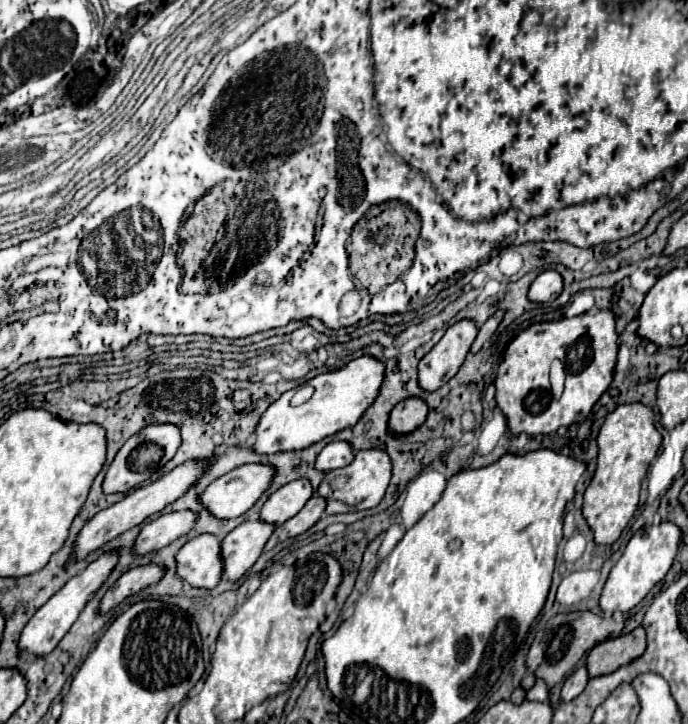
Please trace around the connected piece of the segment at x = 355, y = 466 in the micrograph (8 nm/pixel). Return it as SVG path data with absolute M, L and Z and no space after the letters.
M366 449L356 451L354 461L348 467L328 471L318 487L318 495L326 499L326 513L350 513L350 511L364 511L376 507L390 483L392 477L392 465L386 451L380 449Z

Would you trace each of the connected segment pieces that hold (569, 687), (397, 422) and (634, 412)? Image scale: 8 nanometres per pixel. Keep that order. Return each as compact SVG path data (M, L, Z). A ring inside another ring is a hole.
M580 665L580 667L564 681L564 685L562 685L562 701L568 703L568 701L572 701L574 697L578 697L578 695L584 691L586 683L588 683L588 671L586 671L584 665Z
M410 397L406 401L400 401L388 419L388 431L394 435L408 435L414 429L418 429L428 415L428 407L422 399Z
M642 403L618 405L606 415L598 433L598 467L584 491L584 519L594 533L594 541L612 545L628 521L634 517L640 499L640 487L650 461L656 457L662 443L660 431L654 427L654 411Z

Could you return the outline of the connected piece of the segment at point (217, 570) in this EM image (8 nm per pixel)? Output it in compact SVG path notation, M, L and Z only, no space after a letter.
M198 535L176 553L176 573L192 587L214 589L222 579L222 559L218 557L220 539Z

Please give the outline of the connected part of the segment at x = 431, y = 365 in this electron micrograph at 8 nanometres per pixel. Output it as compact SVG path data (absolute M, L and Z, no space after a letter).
M462 319L448 327L444 337L418 363L418 385L424 391L436 391L450 381L464 363L476 333L478 327L470 319Z

